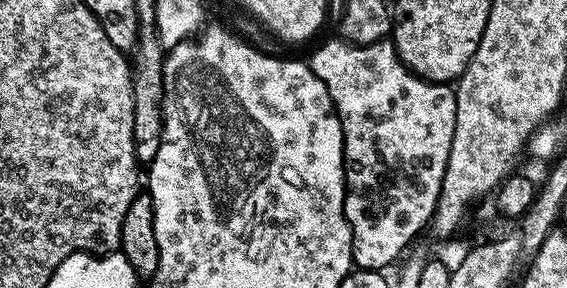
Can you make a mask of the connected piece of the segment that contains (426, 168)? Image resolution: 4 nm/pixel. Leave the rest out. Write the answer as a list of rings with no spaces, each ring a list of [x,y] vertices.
[[[343,38],[335,39],[326,41],[313,54],[310,67],[312,73],[326,86],[330,94],[332,105],[336,108],[336,116],[340,120],[340,129],[344,135],[344,213],[352,231],[353,265],[360,270],[384,270],[387,269],[387,264],[394,263],[396,259],[399,261],[405,255],[409,245],[413,243],[411,240],[432,223],[432,216],[436,212],[436,203],[442,190],[440,179],[446,174],[446,162],[450,158],[450,146],[454,142],[456,90],[451,83],[423,80],[420,76],[415,76],[400,60],[391,39],[385,38],[373,44],[350,44]]]

